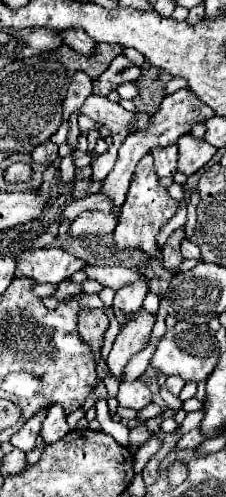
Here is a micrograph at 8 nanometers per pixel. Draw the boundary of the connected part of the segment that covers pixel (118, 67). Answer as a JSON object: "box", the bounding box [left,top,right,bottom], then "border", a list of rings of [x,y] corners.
{"box":[92,55,138,97],"border":[[[120,55],[120,57],[116,57],[112,61],[112,65],[98,79],[92,81],[92,85],[94,85],[92,87],[92,93],[106,97],[120,83],[126,83],[126,81],[132,81],[134,83],[136,79],[138,79],[138,67],[130,59],[126,59],[124,55]]]}

